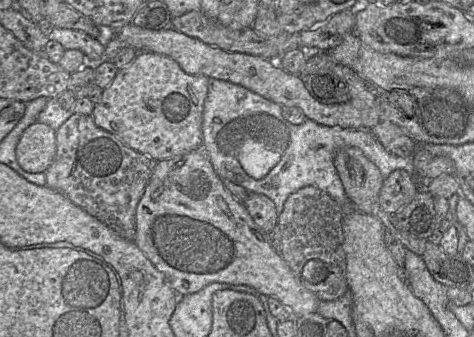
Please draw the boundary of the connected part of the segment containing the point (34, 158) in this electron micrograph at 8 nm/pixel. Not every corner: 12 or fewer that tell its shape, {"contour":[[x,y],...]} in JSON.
{"contour":[[36,121],[21,135],[17,161],[45,173],[54,161],[56,132]]}

